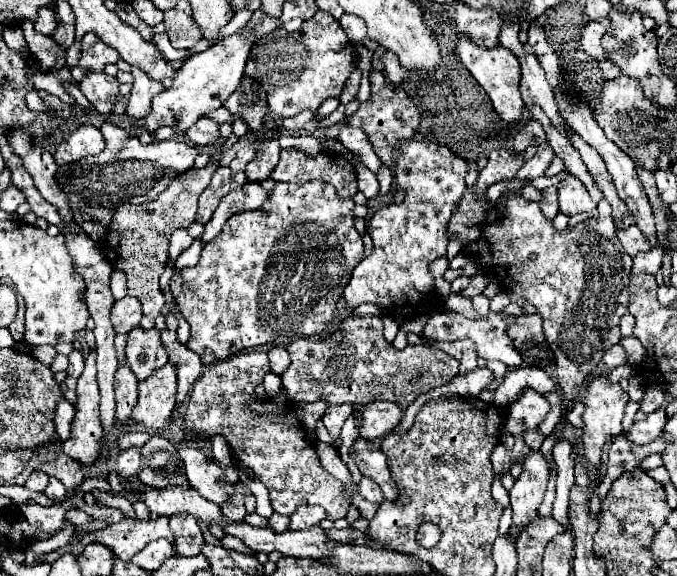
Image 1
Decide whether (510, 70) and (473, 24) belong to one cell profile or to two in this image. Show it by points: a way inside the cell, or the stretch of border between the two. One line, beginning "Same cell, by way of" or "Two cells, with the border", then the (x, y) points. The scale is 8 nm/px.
Two cells, with the border (458, 34), (467, 36), (475, 45), (483, 49), (494, 49), (500, 44)

